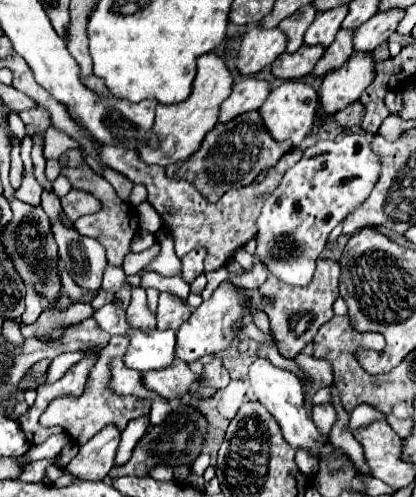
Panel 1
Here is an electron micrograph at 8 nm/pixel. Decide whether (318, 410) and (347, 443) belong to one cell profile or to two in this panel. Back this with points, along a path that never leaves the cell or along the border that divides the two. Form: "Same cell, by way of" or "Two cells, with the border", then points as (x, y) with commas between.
Two cells, with the border (328, 435), (331, 432), (331, 427), (335, 424), (336, 421), (335, 408), (330, 403)

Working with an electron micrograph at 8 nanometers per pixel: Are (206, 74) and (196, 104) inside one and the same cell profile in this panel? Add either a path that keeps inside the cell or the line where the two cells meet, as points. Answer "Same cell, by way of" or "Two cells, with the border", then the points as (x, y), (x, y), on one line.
Same cell, by way of (199, 89)

